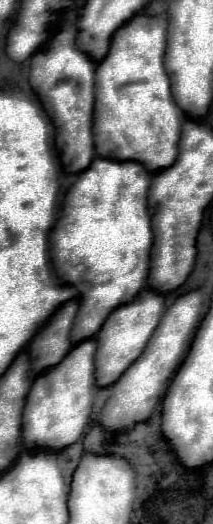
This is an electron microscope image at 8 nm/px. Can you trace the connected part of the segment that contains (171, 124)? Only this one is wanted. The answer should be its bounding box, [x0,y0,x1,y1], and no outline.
[93,16,185,174]

